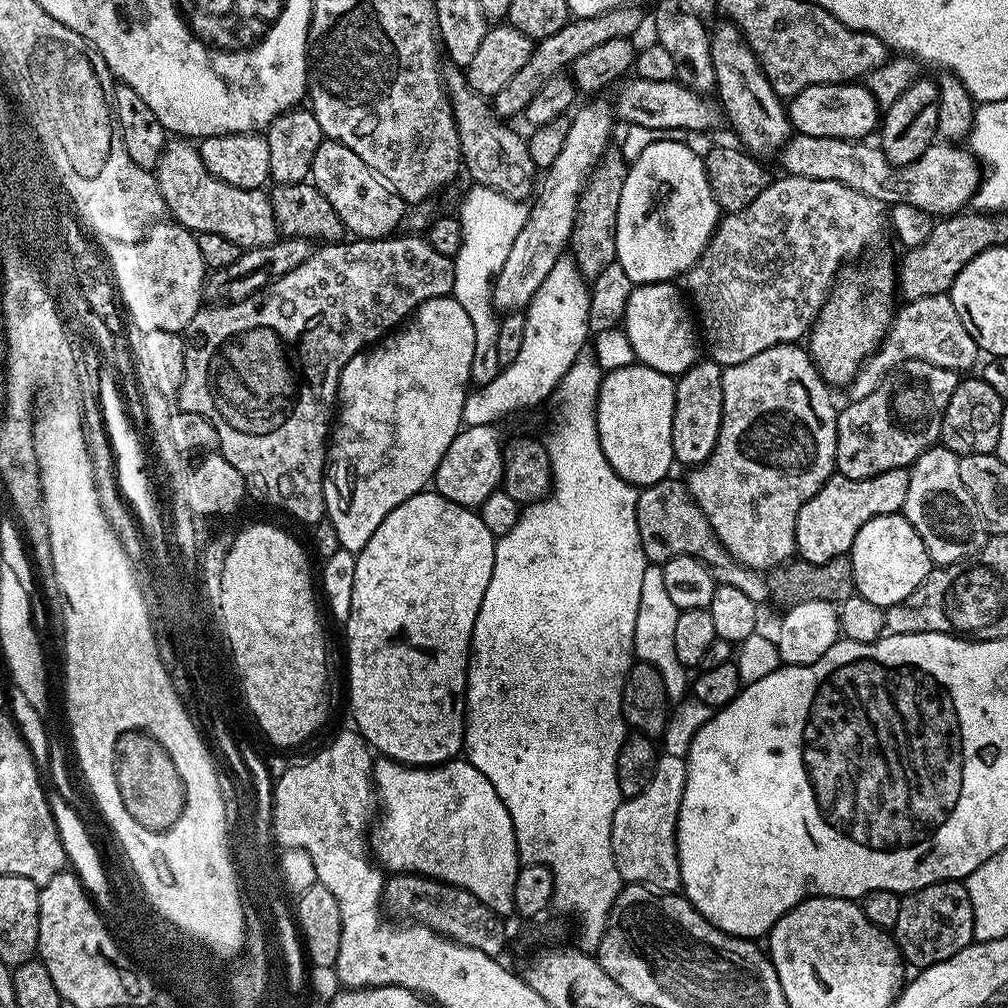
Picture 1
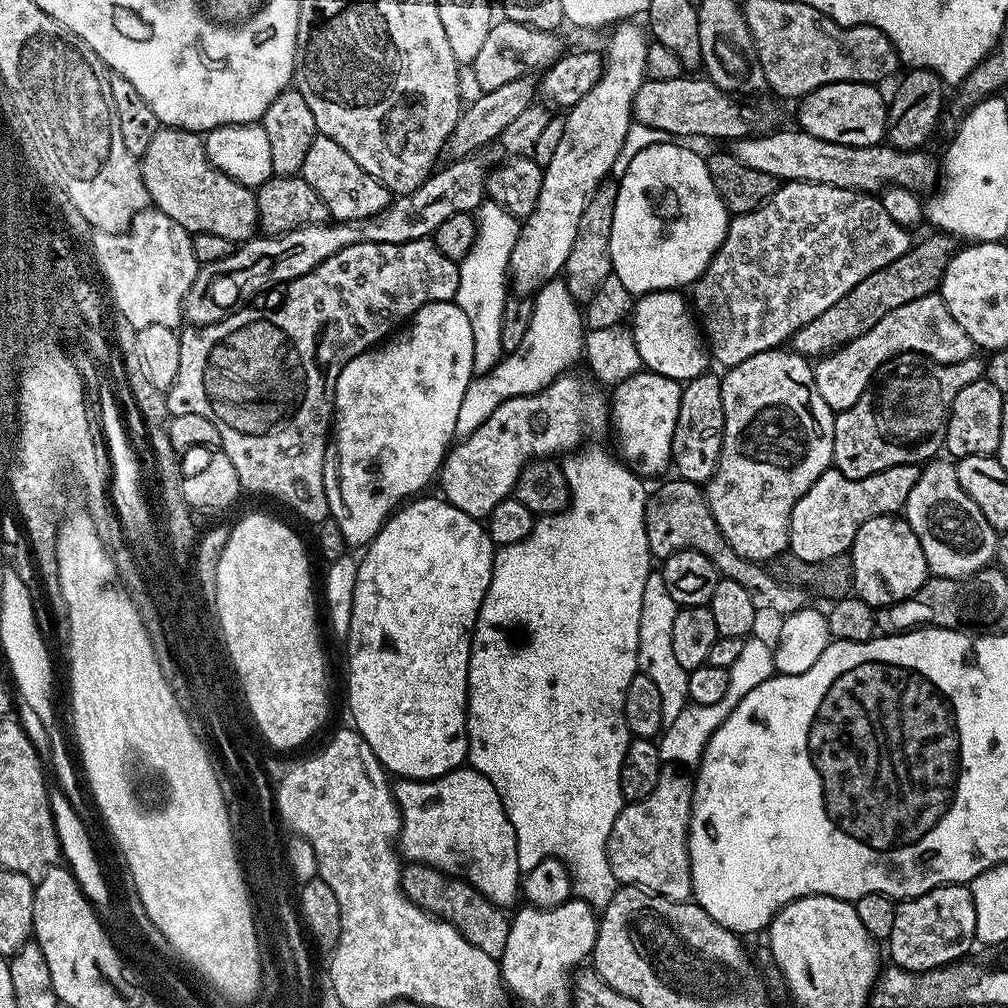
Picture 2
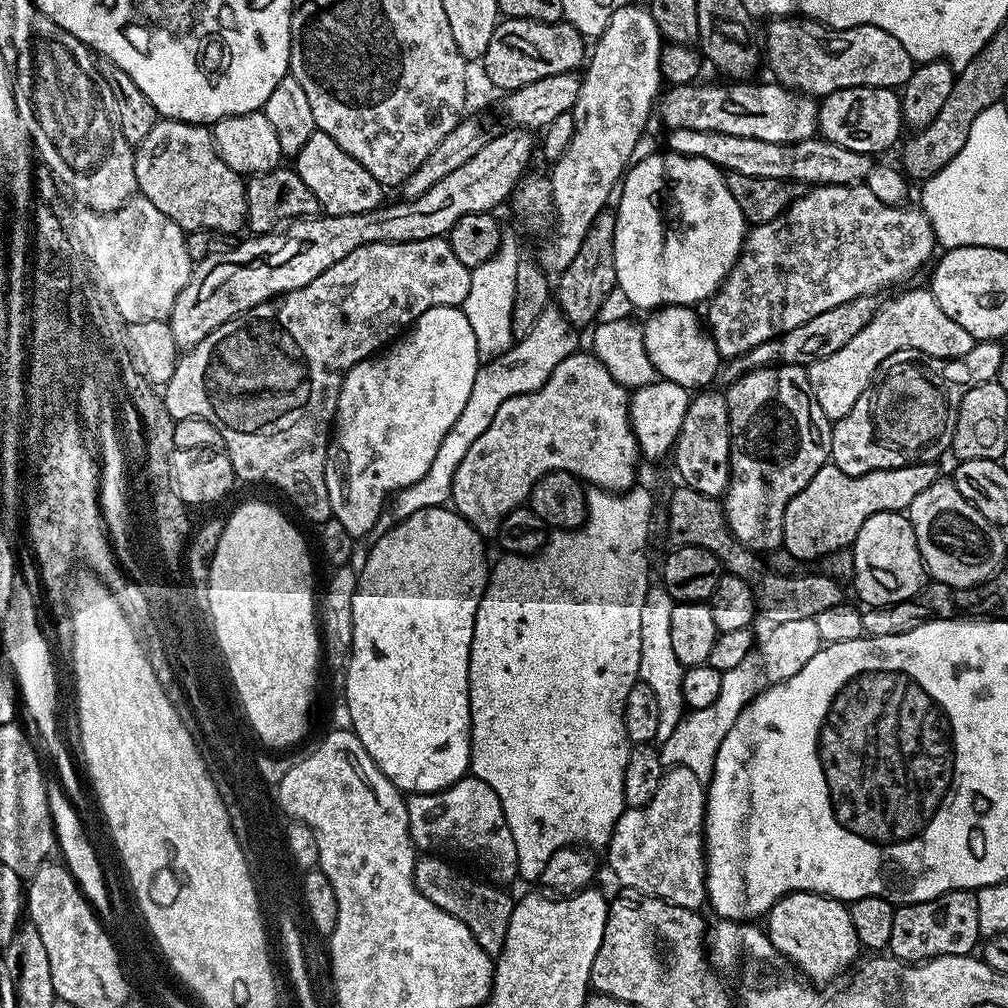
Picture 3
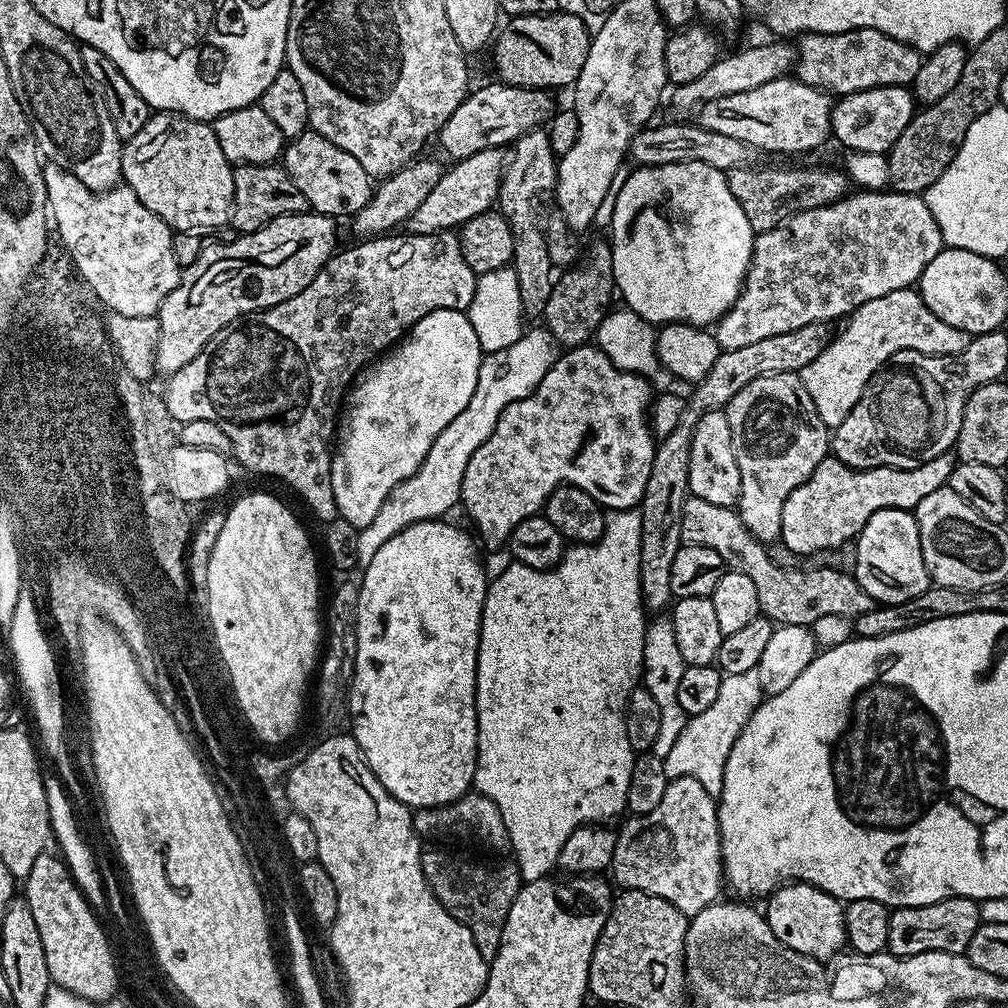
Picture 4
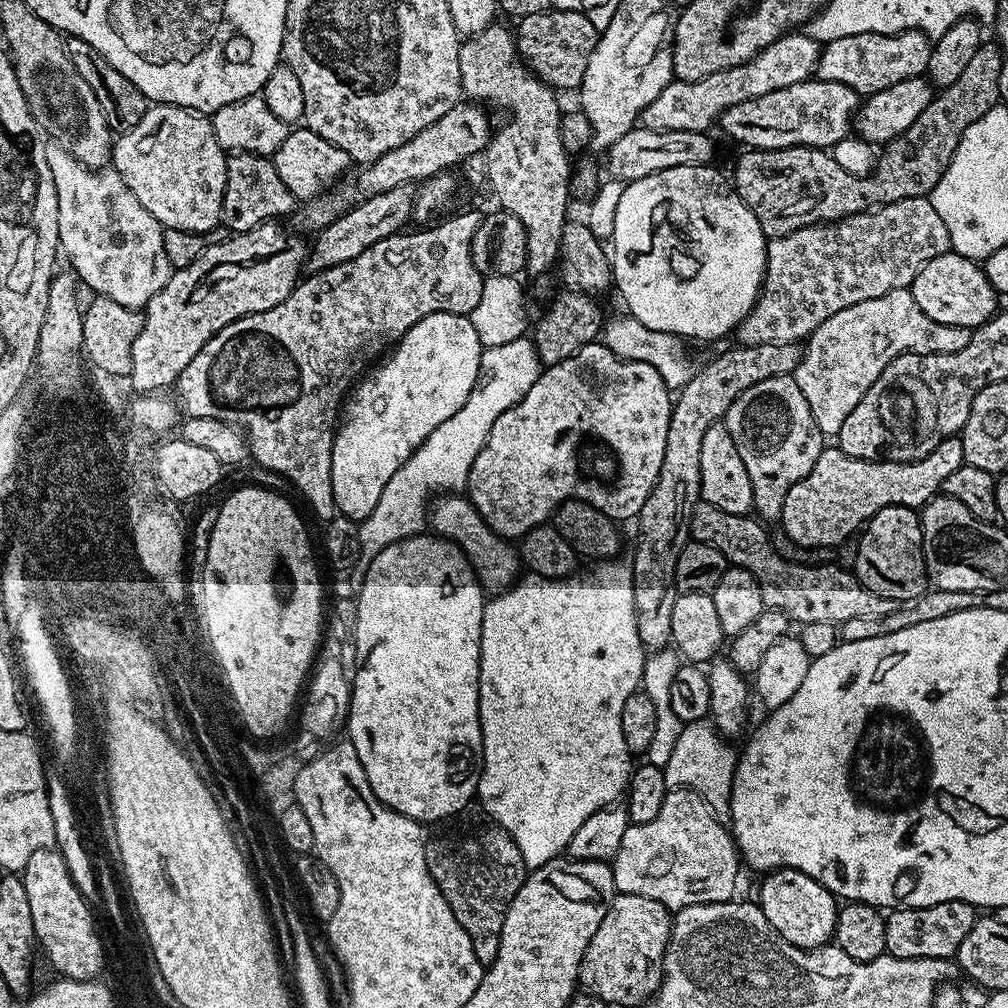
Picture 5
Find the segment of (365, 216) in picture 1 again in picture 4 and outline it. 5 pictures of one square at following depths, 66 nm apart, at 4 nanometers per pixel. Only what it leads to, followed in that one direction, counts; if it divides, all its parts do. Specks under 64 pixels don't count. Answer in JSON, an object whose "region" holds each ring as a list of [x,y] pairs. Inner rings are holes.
{"region":[[[306,131],[301,136],[293,136],[287,141],[282,153],[282,166],[294,180],[294,186],[306,194],[309,209],[333,218],[351,218],[366,202],[370,202],[374,191],[373,177],[362,170],[362,162],[354,154],[346,154],[334,142],[322,134]]]}

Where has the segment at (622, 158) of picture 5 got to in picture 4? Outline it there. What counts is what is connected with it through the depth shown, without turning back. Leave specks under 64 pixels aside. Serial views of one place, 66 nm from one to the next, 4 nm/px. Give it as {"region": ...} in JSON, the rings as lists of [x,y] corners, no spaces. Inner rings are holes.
{"region":[[[692,122],[692,124],[660,124],[655,128],[655,126],[649,126],[647,128],[643,128],[638,135],[632,139],[632,147],[630,149],[630,156],[631,159],[636,159],[635,162],[637,165],[640,166],[658,166],[659,164],[677,164],[678,162],[702,162],[706,166],[714,166],[722,173],[729,172],[732,168],[747,168],[749,166],[755,165],[758,159],[758,153],[756,149],[752,148],[746,142],[738,142],[738,138],[729,138],[726,134],[718,134],[714,130],[706,130],[705,128],[701,128],[699,123]]]}

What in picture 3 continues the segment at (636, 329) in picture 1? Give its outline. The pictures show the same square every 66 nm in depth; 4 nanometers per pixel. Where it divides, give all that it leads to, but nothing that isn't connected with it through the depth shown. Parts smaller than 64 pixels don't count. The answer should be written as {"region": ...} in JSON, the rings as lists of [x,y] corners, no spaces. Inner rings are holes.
{"region":[[[669,304],[655,309],[643,323],[646,354],[661,379],[673,381],[689,390],[704,390],[722,368],[722,357],[711,333],[689,305]]]}

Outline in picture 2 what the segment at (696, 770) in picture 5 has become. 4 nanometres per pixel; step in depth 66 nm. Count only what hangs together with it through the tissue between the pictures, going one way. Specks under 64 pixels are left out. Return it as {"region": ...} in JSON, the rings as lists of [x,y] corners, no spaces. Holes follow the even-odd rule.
{"region":[[[755,636],[743,639],[741,653],[737,661],[729,668],[728,684],[725,697],[719,702],[711,703],[710,706],[689,703],[684,707],[674,722],[668,724],[661,733],[657,744],[659,746],[659,758],[661,763],[673,764],[684,768],[692,768],[699,765],[701,754],[705,744],[712,737],[714,730],[726,720],[730,710],[734,708],[755,686],[775,675],[773,660],[773,645],[762,638]]]}

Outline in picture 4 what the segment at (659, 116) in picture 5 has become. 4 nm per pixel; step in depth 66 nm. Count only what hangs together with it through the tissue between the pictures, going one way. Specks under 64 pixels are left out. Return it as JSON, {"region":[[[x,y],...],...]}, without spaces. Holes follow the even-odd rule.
{"region":[[[776,42],[780,44],[756,44],[753,48],[744,48],[741,52],[732,52],[721,55],[720,59],[702,74],[702,78],[694,78],[694,82],[677,84],[671,89],[672,108],[676,112],[695,113],[700,105],[710,102],[714,98],[722,98],[726,94],[739,94],[742,90],[754,90],[754,86],[763,86],[766,82],[778,79],[779,76],[791,73],[796,62],[796,48],[788,45],[788,42]]]}

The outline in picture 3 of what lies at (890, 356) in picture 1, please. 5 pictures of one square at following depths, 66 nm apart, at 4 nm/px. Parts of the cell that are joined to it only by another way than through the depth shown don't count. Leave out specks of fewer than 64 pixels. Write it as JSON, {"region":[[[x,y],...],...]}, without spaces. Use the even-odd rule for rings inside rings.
{"region":[[[927,287],[912,288],[885,304],[883,301],[877,307],[874,318],[870,318],[870,322],[866,322],[866,326],[862,326],[862,330],[858,330],[858,334],[842,346],[842,350],[834,350],[834,354],[807,365],[810,390],[814,398],[818,398],[818,406],[822,406],[822,414],[835,422],[854,410],[854,402],[862,398],[872,377],[880,369],[880,363],[890,354],[898,350],[918,350],[927,356],[957,360],[962,354],[970,354],[973,343],[972,336],[966,334],[954,318],[945,314]]]}

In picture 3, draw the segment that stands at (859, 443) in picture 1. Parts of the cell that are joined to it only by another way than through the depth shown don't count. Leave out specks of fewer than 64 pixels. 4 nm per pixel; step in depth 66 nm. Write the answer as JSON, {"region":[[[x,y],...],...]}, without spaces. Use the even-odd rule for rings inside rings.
{"region":[[[982,340],[973,343],[970,354],[962,354],[957,360],[927,356],[918,350],[898,350],[887,356],[880,363],[880,369],[872,377],[862,398],[854,402],[854,410],[850,410],[846,418],[833,423],[831,463],[836,464],[842,474],[861,476],[878,470],[901,468],[907,464],[930,464],[939,461],[939,456],[951,449],[958,406],[966,390],[987,380],[996,379],[1004,347],[1003,343],[995,340]]]}

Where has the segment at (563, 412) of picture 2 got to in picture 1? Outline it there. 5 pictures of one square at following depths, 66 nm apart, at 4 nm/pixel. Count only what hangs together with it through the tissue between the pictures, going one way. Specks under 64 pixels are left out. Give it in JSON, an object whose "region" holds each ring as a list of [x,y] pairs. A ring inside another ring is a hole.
{"region":[[[496,424],[461,427],[446,454],[442,454],[442,462],[438,462],[434,477],[435,491],[464,508],[479,509],[480,504],[501,487],[504,478],[505,441],[500,440],[498,429]]]}

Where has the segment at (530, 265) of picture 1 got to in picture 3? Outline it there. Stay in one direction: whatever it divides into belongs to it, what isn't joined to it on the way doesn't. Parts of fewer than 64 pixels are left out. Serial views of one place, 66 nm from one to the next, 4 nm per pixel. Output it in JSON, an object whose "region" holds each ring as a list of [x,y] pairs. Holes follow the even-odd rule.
{"region":[[[636,2],[622,6],[610,18],[603,34],[595,37],[594,44],[596,49],[593,52],[591,49],[587,57],[576,105],[571,111],[576,123],[574,136],[570,138],[570,146],[566,146],[566,154],[562,154],[562,158],[558,158],[551,165],[554,231],[551,233],[552,241],[541,250],[540,256],[538,255],[540,267],[549,274],[559,274],[566,266],[570,266],[570,262],[574,262],[574,254],[578,254],[578,246],[582,246],[594,218],[609,207],[608,195],[611,188],[633,163],[637,155],[636,147],[640,144],[640,135],[648,124],[648,115],[651,112],[653,115],[654,103],[662,92],[660,78],[662,37],[658,30],[658,22],[654,22],[652,17],[651,7],[644,5],[643,8]]]}

